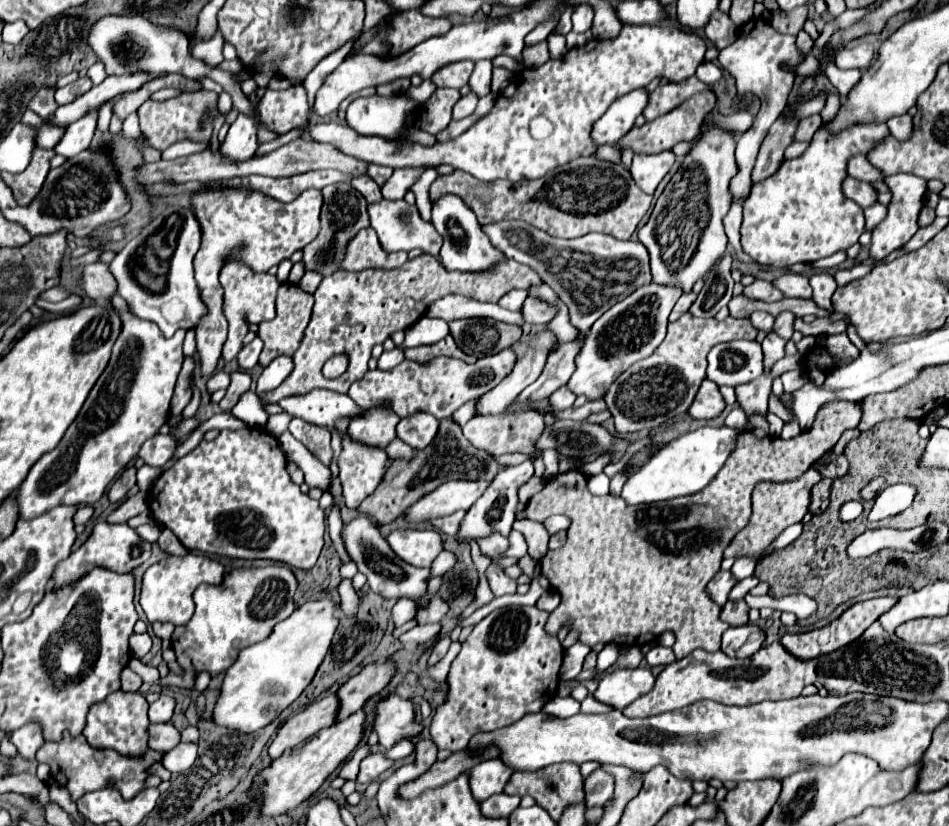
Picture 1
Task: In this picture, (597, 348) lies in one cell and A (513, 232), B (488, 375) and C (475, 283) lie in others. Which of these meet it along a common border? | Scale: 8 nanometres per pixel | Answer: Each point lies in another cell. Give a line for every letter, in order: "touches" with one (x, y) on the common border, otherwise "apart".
A: touches (617, 302)
B: apart
C: apart

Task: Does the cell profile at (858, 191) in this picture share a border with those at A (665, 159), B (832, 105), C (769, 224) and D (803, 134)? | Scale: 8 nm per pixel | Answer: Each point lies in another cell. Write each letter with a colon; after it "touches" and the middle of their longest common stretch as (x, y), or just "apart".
A: apart
B: apart
C: touches (847, 197)
D: apart

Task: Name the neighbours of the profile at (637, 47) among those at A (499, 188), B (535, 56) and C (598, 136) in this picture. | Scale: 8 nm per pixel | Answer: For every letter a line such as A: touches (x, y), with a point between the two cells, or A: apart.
A: touches (522, 179)
B: touches (538, 65)
C: touches (605, 111)

